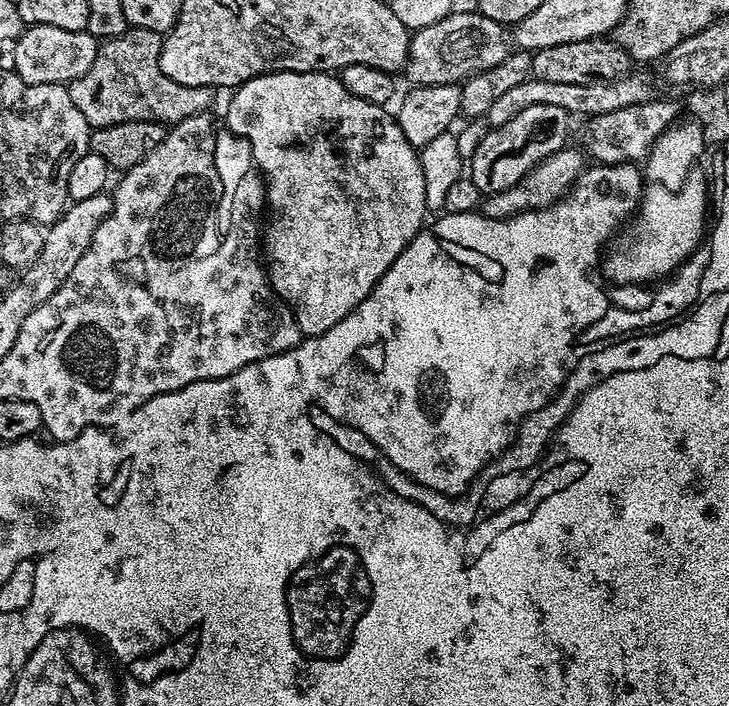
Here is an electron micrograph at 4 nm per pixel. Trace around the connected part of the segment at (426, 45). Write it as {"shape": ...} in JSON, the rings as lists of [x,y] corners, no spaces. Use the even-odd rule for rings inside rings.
{"shape":[[[453,10],[441,21],[411,33],[403,75],[408,76],[407,83],[412,86],[460,84],[474,74],[498,66],[498,62],[502,62],[502,58],[506,58],[509,53],[510,40],[505,25],[491,21],[477,10]]]}

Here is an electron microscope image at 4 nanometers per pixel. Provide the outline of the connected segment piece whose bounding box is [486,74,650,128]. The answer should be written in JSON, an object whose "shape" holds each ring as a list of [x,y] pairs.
{"shape":[[[635,74],[622,76],[619,80],[599,80],[593,84],[542,82],[541,80],[526,78],[518,86],[506,90],[506,94],[502,94],[502,98],[498,98],[498,102],[494,102],[494,106],[490,106],[486,119],[492,128],[497,128],[510,122],[510,118],[514,118],[514,114],[526,110],[526,106],[542,106],[543,104],[562,106],[562,110],[566,110],[573,117],[591,118],[598,114],[610,114],[610,110],[640,104],[649,99],[649,96],[647,82]]]}

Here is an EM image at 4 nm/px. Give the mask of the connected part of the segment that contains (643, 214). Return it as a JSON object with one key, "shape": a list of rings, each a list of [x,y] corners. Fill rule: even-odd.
{"shape":[[[693,170],[688,181],[675,190],[645,187],[638,203],[640,213],[636,216],[636,225],[628,240],[622,241],[604,260],[609,276],[607,279],[616,286],[644,286],[659,281],[683,264],[701,246],[706,236],[704,211],[708,208],[708,192],[704,189],[704,180],[699,176],[699,171]]]}

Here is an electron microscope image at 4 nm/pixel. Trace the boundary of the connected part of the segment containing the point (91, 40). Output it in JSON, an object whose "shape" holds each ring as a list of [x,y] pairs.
{"shape":[[[33,24],[14,42],[11,67],[26,82],[31,84],[69,85],[73,80],[82,78],[90,66],[94,66],[98,41],[88,31],[71,32],[58,30],[58,26],[38,26]]]}

